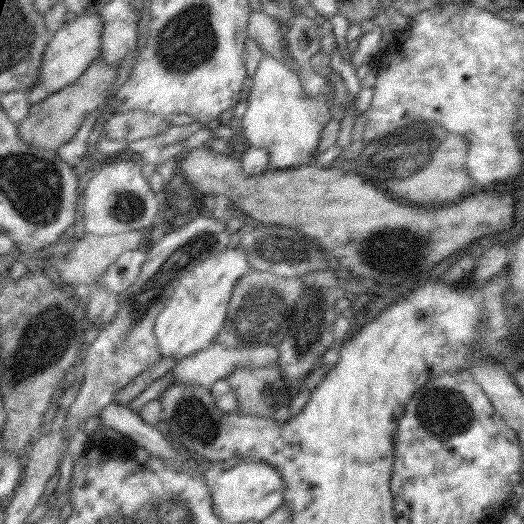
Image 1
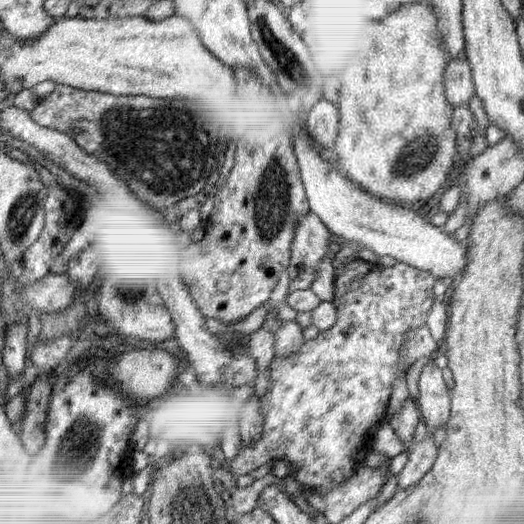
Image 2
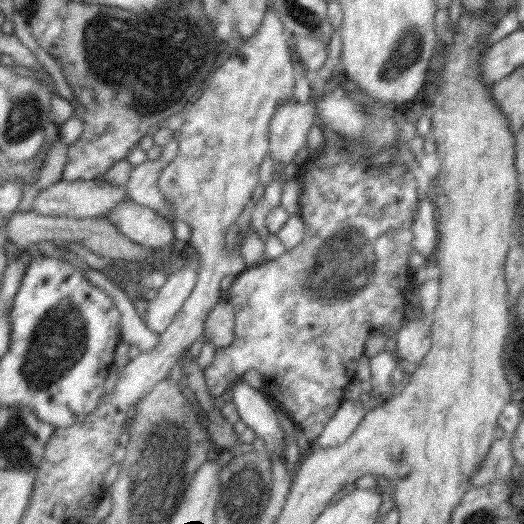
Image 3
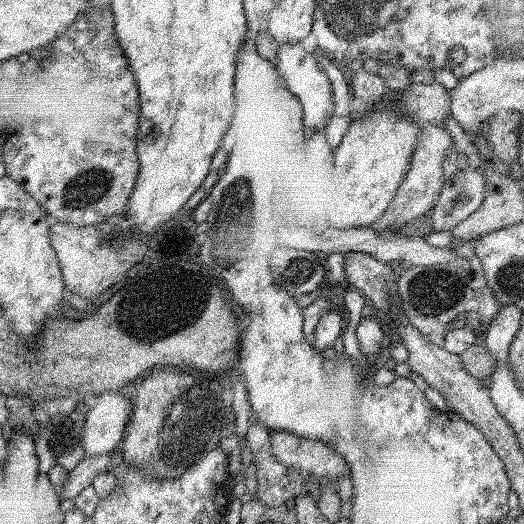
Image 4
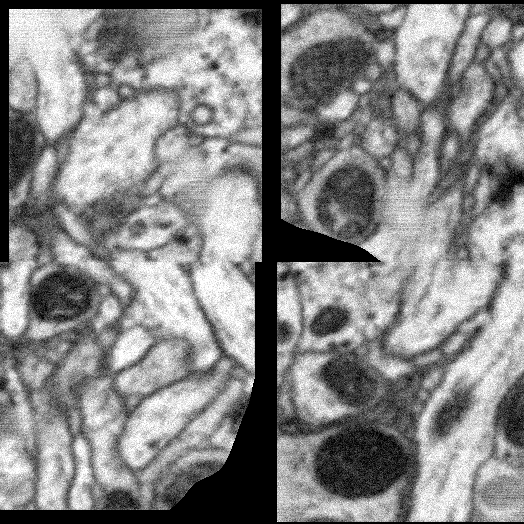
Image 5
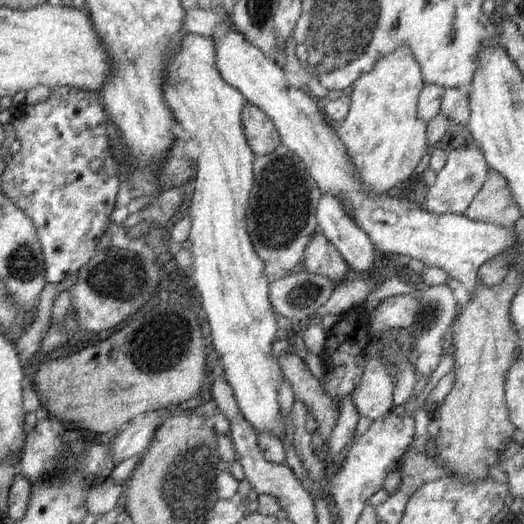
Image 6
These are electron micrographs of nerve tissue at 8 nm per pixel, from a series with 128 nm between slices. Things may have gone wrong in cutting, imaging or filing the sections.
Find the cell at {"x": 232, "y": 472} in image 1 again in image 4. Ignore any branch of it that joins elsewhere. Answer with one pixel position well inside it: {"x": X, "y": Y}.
{"x": 292, "y": 20}

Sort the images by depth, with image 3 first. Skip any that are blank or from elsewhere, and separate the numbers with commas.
3, 2, 6, 5, 4, 1

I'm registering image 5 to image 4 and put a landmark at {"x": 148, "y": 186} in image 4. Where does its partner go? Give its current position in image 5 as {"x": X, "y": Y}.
{"x": 391, "y": 336}

